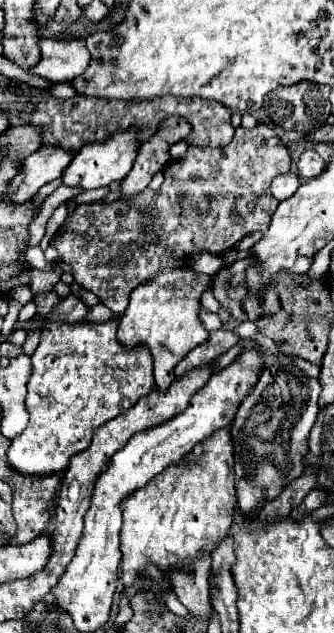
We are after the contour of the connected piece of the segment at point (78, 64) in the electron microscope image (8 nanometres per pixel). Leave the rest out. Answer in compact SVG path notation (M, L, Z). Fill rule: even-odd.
M41 38L41 62L31 70L51 82L73 82L89 66L85 40L47 40Z

